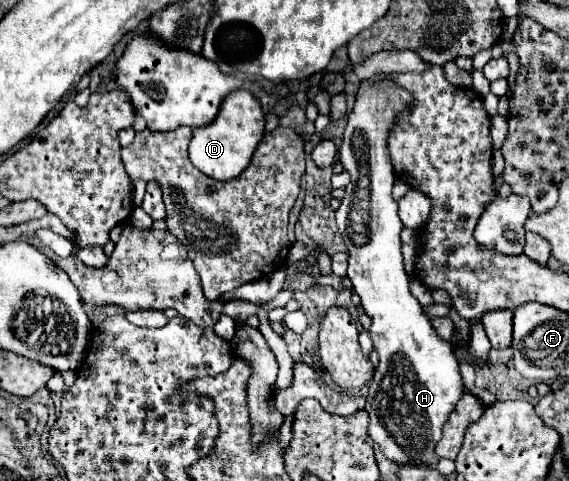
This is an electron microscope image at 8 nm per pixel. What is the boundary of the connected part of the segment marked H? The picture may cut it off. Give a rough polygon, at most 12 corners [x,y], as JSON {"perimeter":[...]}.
{"perimeter":[[361,81],[335,217],[379,355],[367,435],[435,465],[465,387],[409,291],[387,137],[413,95]]}

